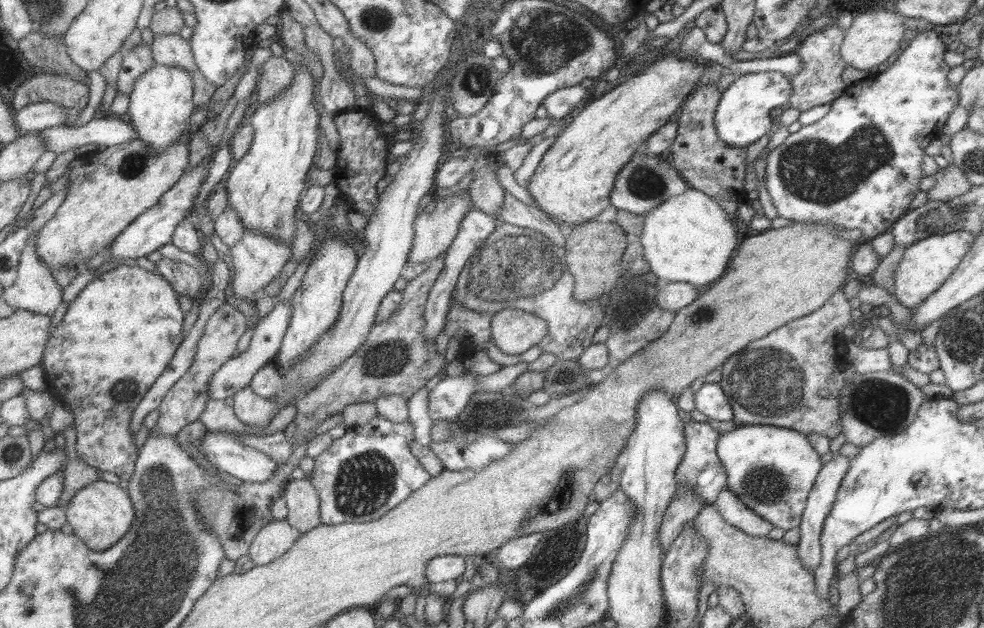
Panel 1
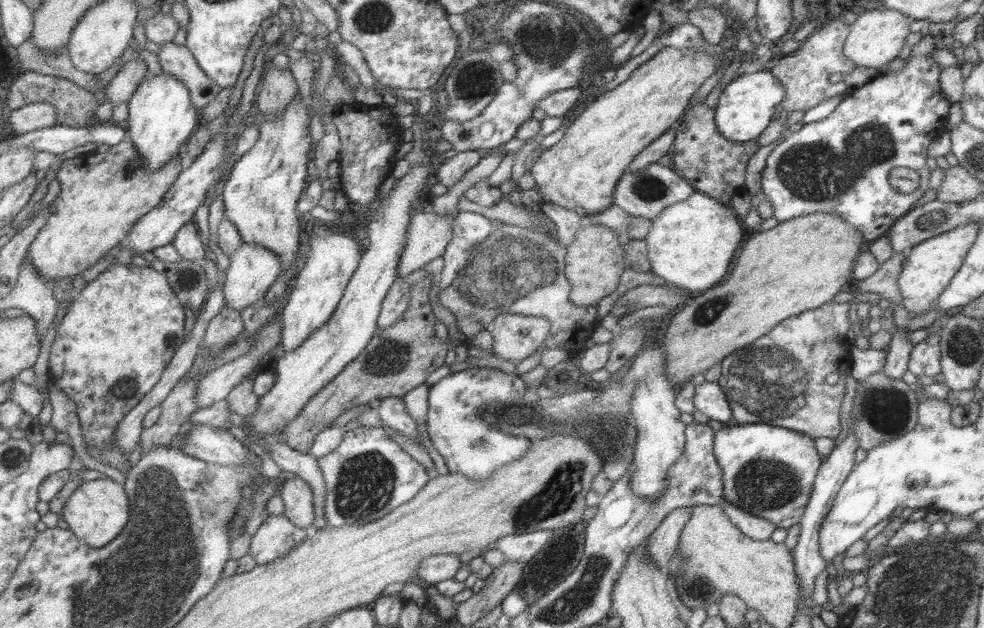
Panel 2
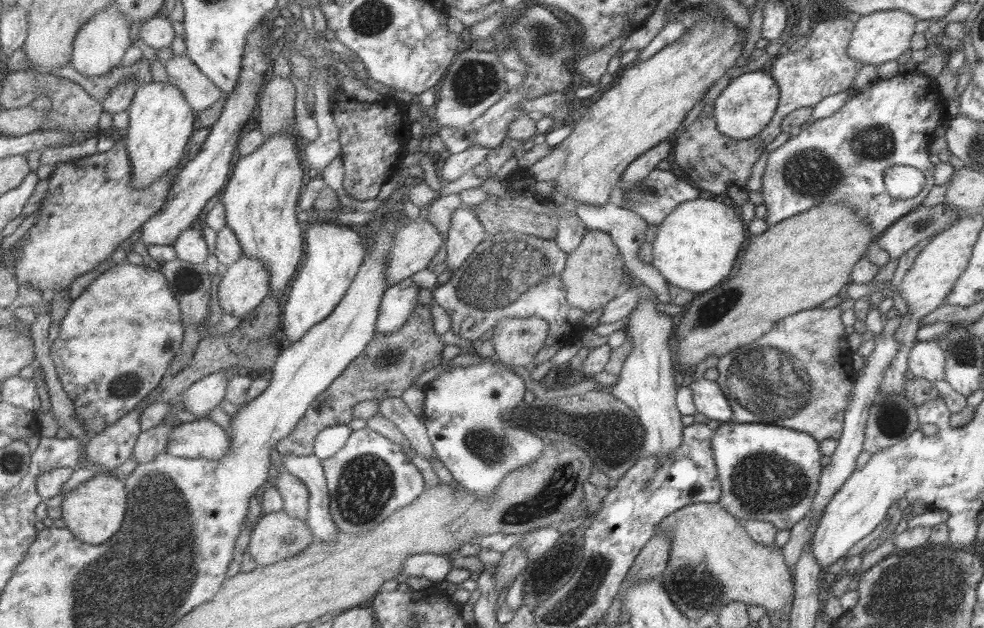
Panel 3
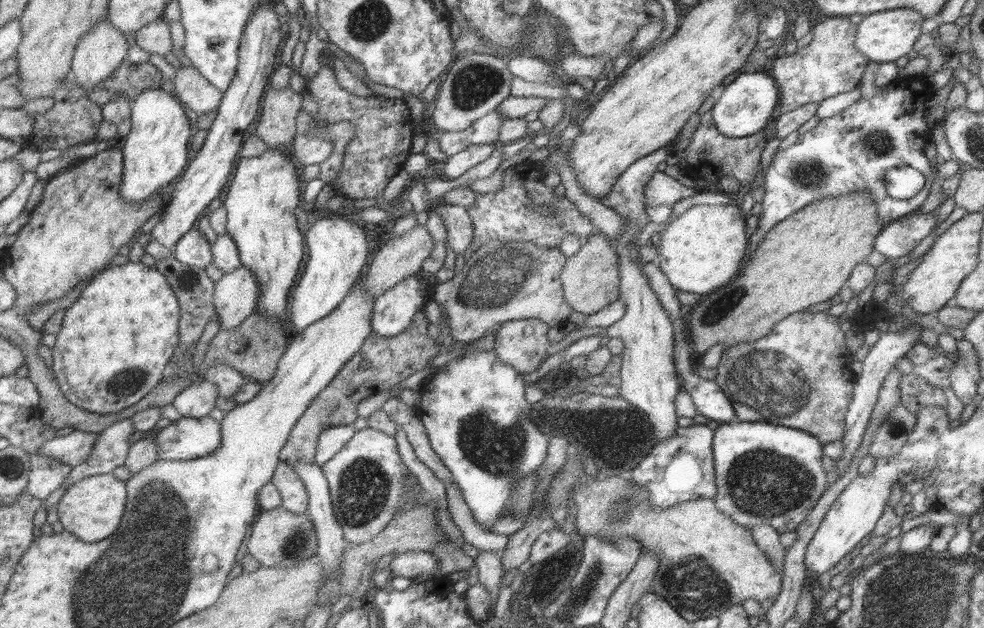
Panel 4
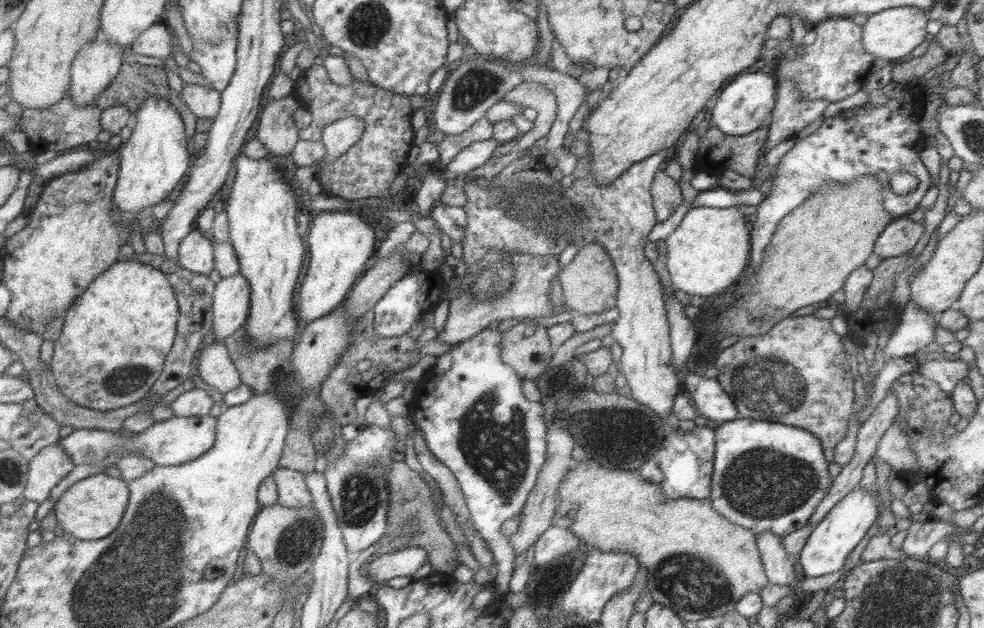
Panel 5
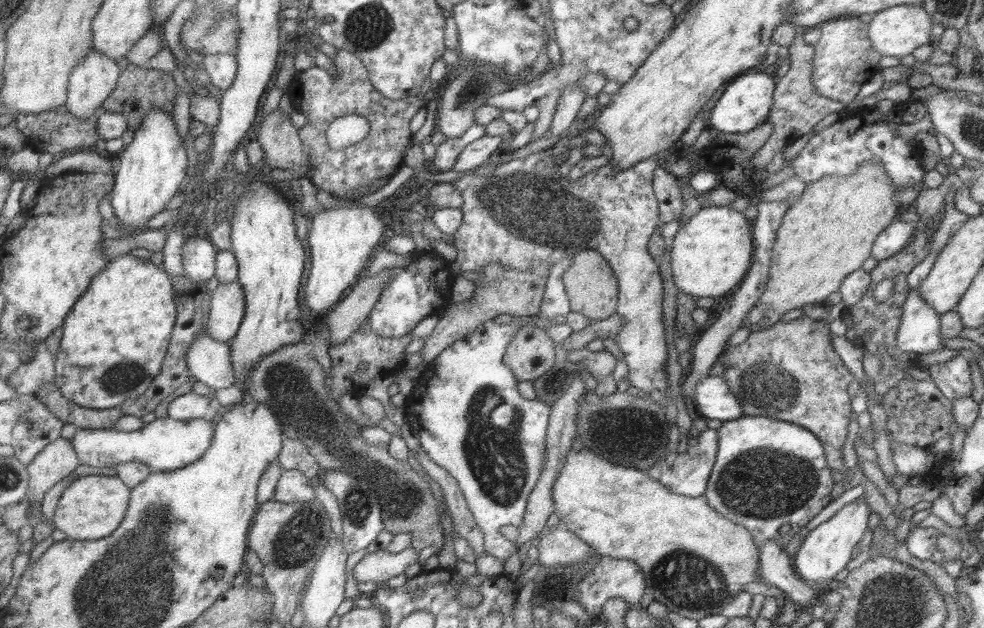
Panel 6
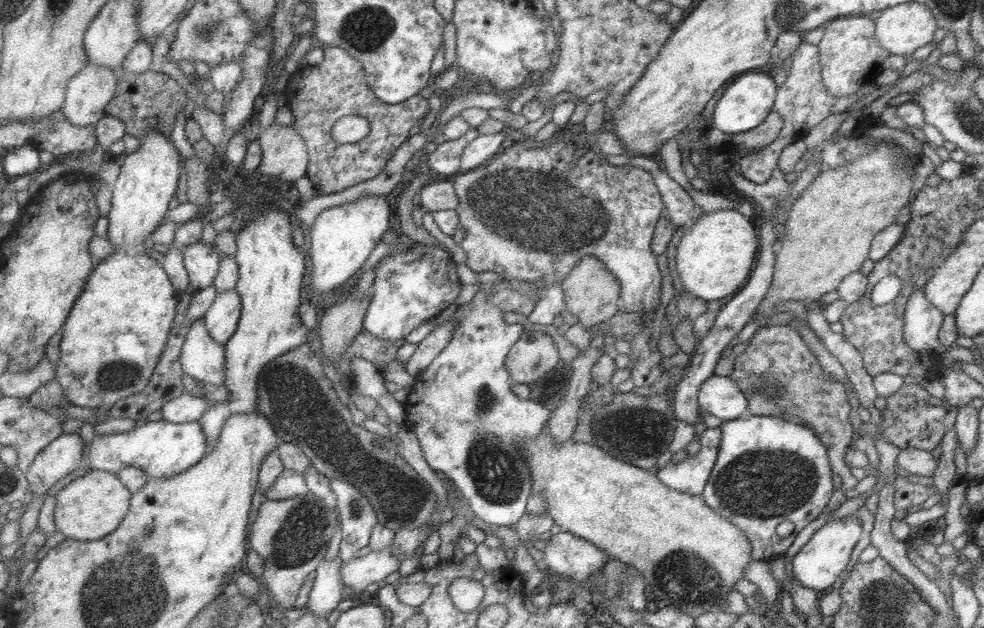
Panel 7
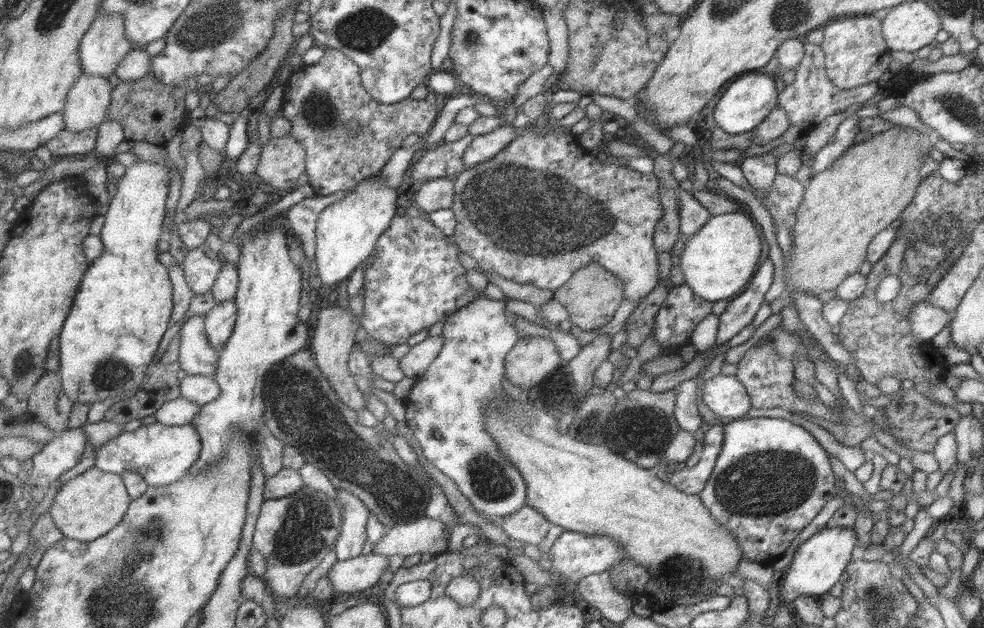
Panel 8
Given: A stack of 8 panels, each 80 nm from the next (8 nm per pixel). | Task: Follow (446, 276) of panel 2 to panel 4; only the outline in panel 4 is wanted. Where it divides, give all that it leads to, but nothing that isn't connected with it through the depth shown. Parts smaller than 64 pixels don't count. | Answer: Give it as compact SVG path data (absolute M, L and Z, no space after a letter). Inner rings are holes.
M443 205L438 208L438 215L446 229L449 246L455 255L462 254L472 237L472 224L466 210L463 206Z

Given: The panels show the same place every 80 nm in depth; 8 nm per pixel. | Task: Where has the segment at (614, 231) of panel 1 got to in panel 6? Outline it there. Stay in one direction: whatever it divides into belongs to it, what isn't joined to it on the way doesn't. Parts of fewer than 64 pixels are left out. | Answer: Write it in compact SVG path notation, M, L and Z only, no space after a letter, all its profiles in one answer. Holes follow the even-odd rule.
M584 249L572 256L561 280L571 311L581 313L591 321L607 318L616 312L618 280L610 264L596 250Z

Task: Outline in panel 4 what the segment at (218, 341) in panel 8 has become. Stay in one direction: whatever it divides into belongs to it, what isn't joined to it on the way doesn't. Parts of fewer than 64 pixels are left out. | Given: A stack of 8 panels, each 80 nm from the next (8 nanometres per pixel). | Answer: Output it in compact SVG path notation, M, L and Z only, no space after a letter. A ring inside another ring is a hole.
M244 264L239 270L223 274L216 282L214 305L221 328L233 330L258 308L261 289L256 276Z

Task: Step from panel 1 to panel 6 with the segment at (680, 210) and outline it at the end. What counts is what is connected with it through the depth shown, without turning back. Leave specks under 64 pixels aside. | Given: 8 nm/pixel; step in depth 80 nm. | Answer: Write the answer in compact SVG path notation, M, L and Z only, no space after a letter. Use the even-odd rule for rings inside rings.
M707 207L699 209L692 215L687 223L677 231L668 244L670 251L670 265L674 285L693 298L719 299L721 296L735 290L740 284L752 261L753 239L751 236L751 221L745 219L744 213L731 209L731 207Z

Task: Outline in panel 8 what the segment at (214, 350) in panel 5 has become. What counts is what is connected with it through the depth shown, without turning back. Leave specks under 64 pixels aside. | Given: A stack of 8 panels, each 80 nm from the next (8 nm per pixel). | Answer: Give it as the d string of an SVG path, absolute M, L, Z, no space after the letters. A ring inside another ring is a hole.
M207 313L189 317L179 330L181 337L180 361L183 370L191 375L215 379L220 353L211 346L206 331Z

